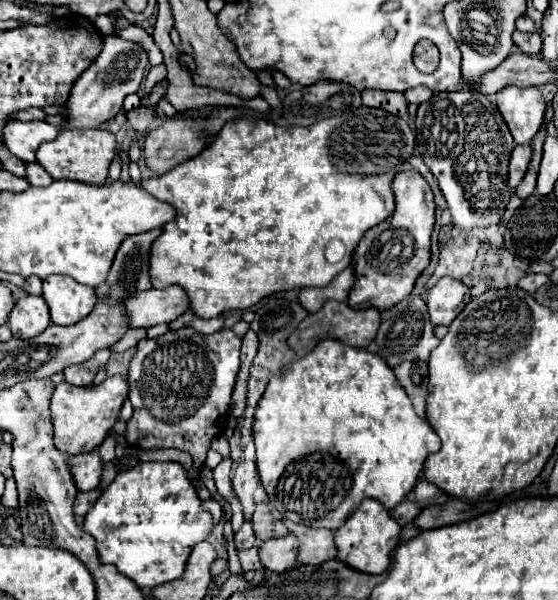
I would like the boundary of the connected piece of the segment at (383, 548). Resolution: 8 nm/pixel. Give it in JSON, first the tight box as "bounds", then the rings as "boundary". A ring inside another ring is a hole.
{"bounds":[335,498,401,574],"boundary":[[[365,498],[365,502],[361,502],[361,506],[335,532],[335,542],[339,548],[337,558],[349,562],[349,566],[353,566],[355,570],[367,574],[381,574],[387,570],[391,562],[391,552],[401,542],[401,526],[381,502],[373,498]]]}

